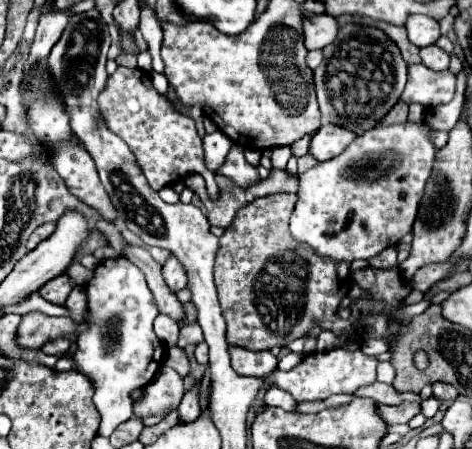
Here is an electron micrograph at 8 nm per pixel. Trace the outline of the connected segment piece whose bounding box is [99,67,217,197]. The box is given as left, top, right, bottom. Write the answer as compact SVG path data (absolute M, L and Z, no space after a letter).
M117 67L117 71L107 79L105 91L99 95L99 107L103 111L107 127L123 137L123 141L135 153L137 163L153 189L159 191L165 185L173 185L191 173L199 173L207 181L209 197L217 197L215 173L209 173L209 169L205 169L201 137L197 133L195 121L177 113L169 99L155 91L151 73Z

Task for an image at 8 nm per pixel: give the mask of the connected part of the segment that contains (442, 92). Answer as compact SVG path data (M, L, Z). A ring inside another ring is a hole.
M407 65L409 79L401 101L437 107L449 103L455 95L455 75L451 71L431 71L425 65Z

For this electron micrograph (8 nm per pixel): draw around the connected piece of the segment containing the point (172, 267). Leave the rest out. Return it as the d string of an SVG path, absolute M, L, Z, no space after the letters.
M169 257L167 263L163 265L163 277L165 283L177 293L187 285L187 277L185 277L185 267L181 265L181 261L177 261L177 257Z

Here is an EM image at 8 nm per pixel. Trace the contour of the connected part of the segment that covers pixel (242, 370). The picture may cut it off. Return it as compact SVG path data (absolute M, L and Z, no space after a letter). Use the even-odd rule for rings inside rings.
M231 347L231 367L239 375L263 377L277 369L277 357L271 351L247 351L241 347Z

